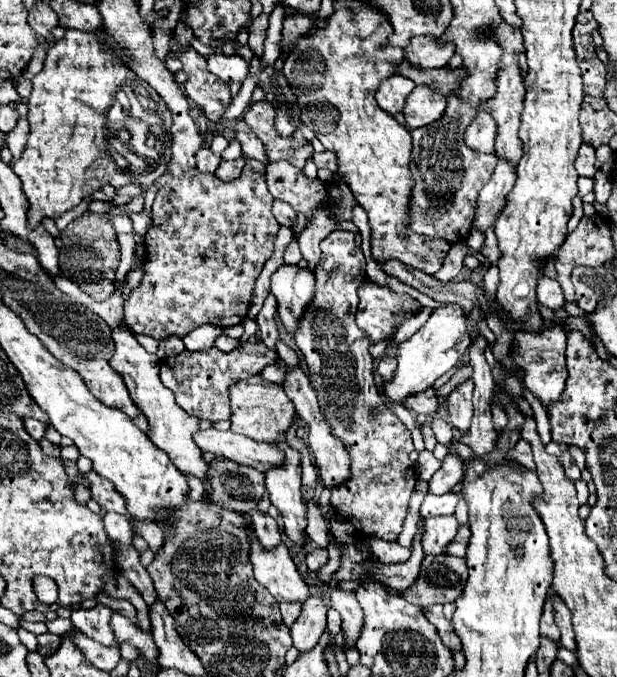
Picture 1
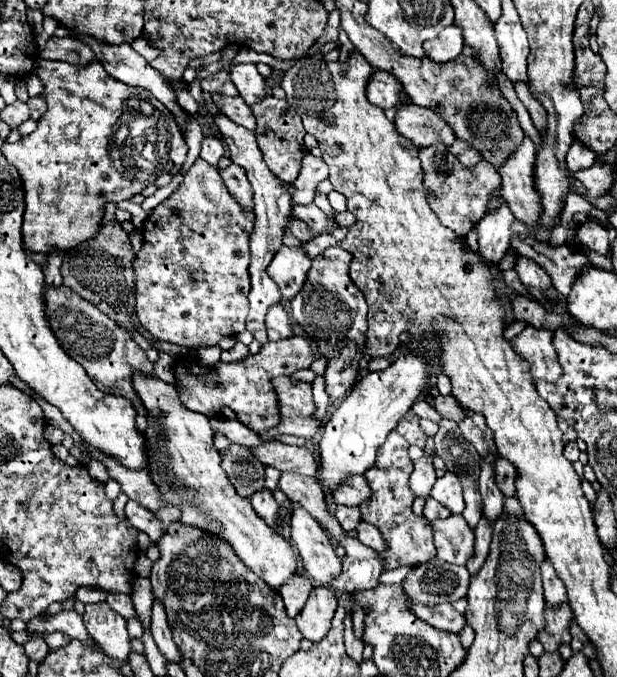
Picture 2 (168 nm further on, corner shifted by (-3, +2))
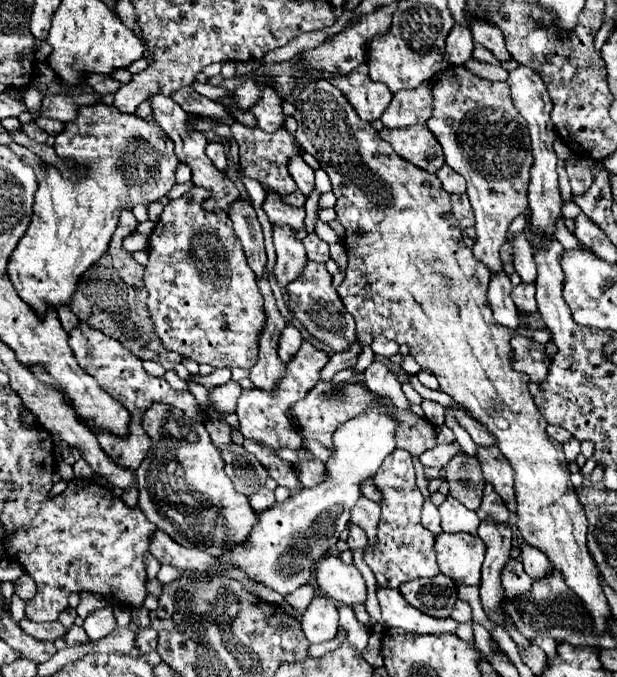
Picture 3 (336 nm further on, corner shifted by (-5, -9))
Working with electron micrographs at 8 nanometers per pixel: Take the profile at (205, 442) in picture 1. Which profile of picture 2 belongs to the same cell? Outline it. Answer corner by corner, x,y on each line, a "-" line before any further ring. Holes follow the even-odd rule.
267,441
261,447
255,447
253,453
261,463
271,465
279,471
293,471
299,475
315,477
319,469
313,453
307,447
293,447
277,441

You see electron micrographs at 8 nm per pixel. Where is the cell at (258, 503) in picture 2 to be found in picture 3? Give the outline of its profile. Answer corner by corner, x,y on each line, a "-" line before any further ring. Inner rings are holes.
263,488
263,490
259,490
255,496
251,496
251,498
249,498
249,502
251,502
253,510
259,514
259,512
263,512
263,510
271,508
271,504
275,504
275,496
273,496
273,492
271,492
271,490

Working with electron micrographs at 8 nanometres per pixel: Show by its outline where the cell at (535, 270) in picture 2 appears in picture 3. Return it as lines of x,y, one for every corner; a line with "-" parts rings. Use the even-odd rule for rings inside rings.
517,234
517,236
509,236
509,240
515,248
513,264
515,264
517,274
521,276
523,284
535,284
537,268
535,268
535,262
533,262
533,256
531,256
531,246
527,244
527,238
523,234

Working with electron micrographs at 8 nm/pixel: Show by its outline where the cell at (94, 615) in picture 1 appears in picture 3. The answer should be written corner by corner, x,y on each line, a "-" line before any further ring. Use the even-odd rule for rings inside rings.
105,606
105,608
101,608
101,610
91,612
91,614
85,618
83,628
85,628
87,636
89,636
93,642
105,638
107,634
113,634
113,632
117,630
117,620
115,620
113,608
111,608
111,606

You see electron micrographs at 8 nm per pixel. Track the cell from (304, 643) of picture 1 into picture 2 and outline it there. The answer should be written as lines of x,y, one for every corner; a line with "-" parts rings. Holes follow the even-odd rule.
315,587
301,613
295,617
303,637
313,643
321,641
331,629
331,619
335,615
335,609
337,609
337,597
333,589

